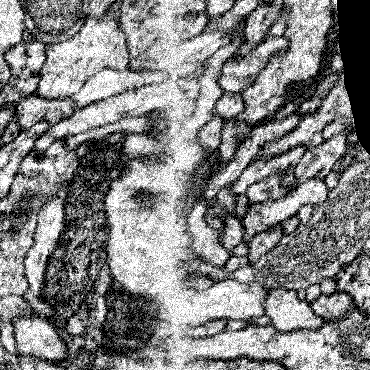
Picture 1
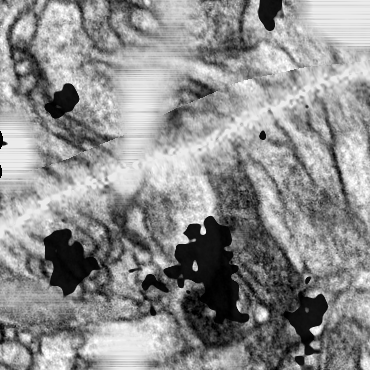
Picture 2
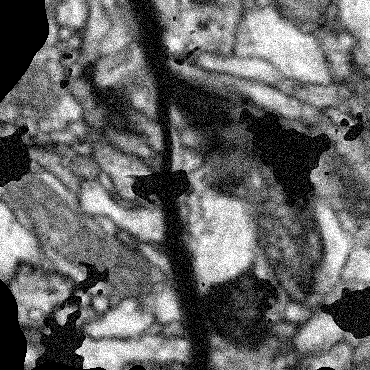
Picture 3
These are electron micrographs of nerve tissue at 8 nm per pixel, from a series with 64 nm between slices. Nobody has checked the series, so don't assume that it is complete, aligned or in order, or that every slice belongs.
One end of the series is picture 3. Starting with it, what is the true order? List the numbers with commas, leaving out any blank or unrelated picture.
3, 1, 2

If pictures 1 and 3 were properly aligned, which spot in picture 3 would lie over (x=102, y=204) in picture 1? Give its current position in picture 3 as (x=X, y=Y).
(x=270, y=189)

